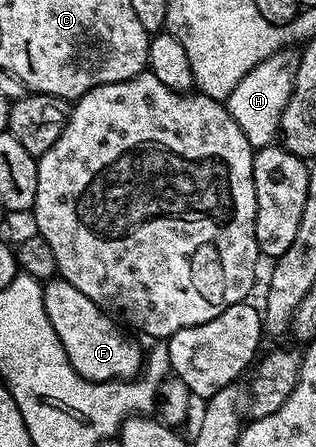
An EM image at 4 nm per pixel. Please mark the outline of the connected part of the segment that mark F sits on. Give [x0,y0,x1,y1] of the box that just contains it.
[44,278,145,382]

